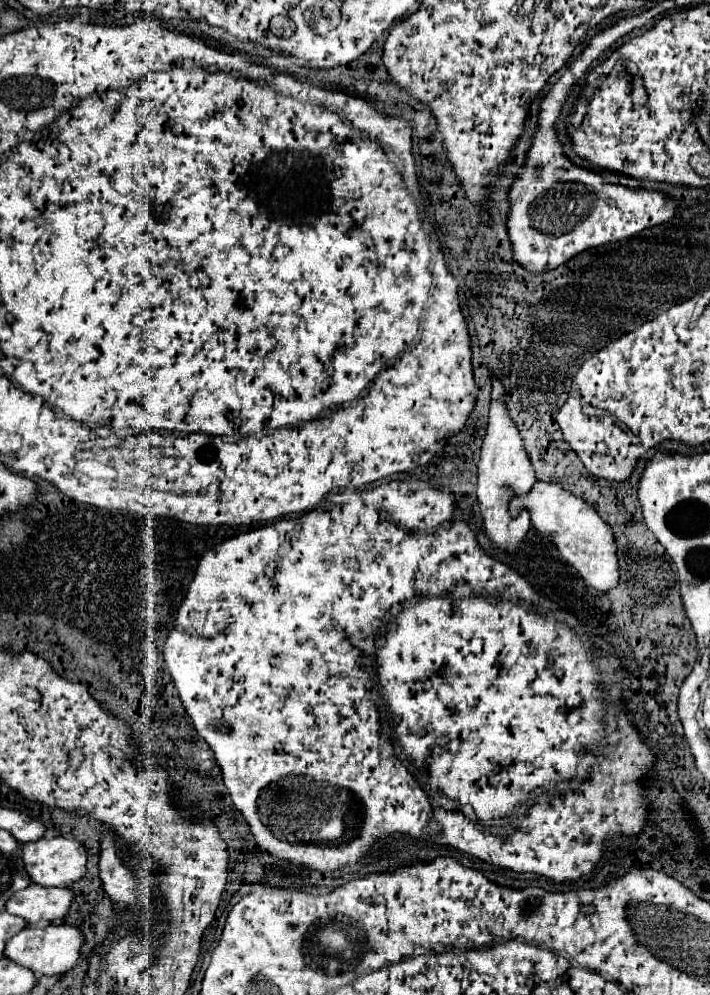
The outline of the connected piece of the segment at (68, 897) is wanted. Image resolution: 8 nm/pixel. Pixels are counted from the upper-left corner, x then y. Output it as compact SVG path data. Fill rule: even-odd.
M32 883L10 897L10 901L6 903L6 911L24 917L28 925L38 925L42 921L64 917L72 901L74 891L70 887L42 887Z

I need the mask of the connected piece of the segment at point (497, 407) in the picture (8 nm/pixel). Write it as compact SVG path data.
M492 375L492 393L490 393L492 403L490 403L488 433L484 437L480 463L478 463L478 501L484 517L484 531L492 539L492 543L502 549L518 549L530 529L530 513L524 509L524 513L520 513L518 517L510 517L508 513L510 499L528 493L538 479L534 475L534 467L524 449L518 427L508 415L502 391L504 391L502 381L496 375Z

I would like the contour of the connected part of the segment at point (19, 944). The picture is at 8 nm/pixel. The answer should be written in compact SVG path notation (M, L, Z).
M48 925L44 929L36 927L26 927L18 935L14 935L8 945L4 955L12 961L16 961L22 967L28 967L30 971L36 973L36 977L42 975L62 975L74 967L74 963L80 957L80 949L84 945L84 935L78 927L74 925Z

